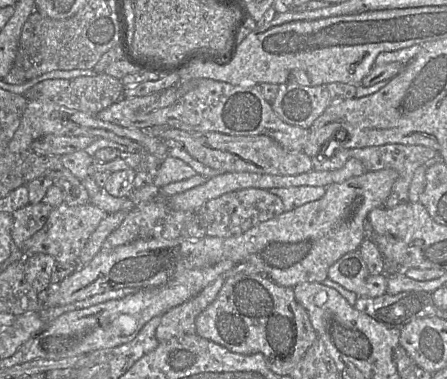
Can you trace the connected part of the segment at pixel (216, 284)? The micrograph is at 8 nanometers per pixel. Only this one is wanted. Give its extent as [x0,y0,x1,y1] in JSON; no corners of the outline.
[156,262,261,341]

